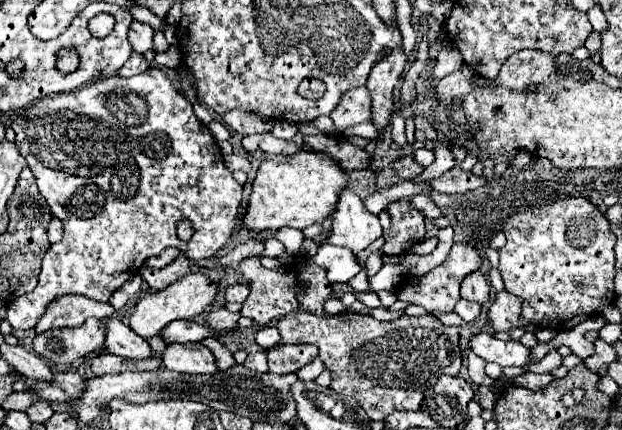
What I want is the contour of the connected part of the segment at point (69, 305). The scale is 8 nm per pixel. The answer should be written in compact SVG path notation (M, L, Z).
M65 295L45 311L39 319L35 331L43 333L55 327L79 327L89 317L95 319L109 319L113 315L113 307L109 303L97 303L93 299L85 299L81 295Z

